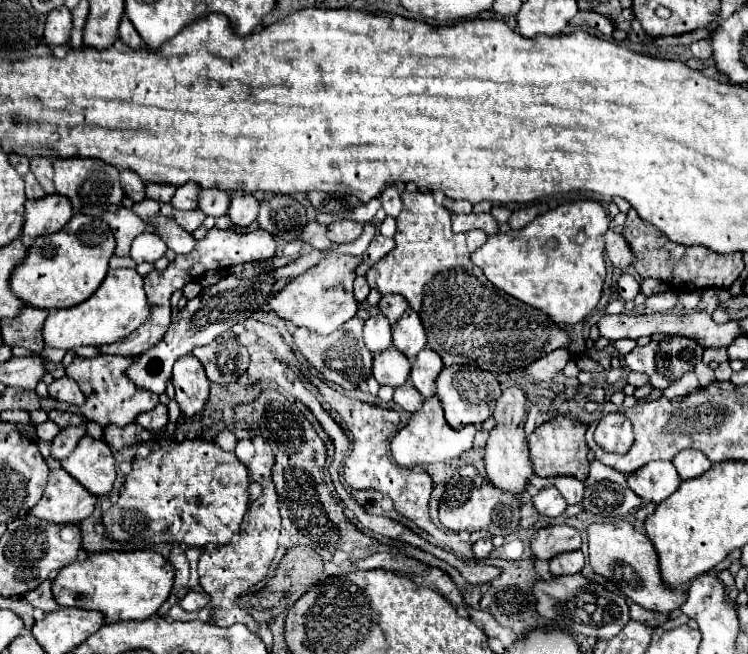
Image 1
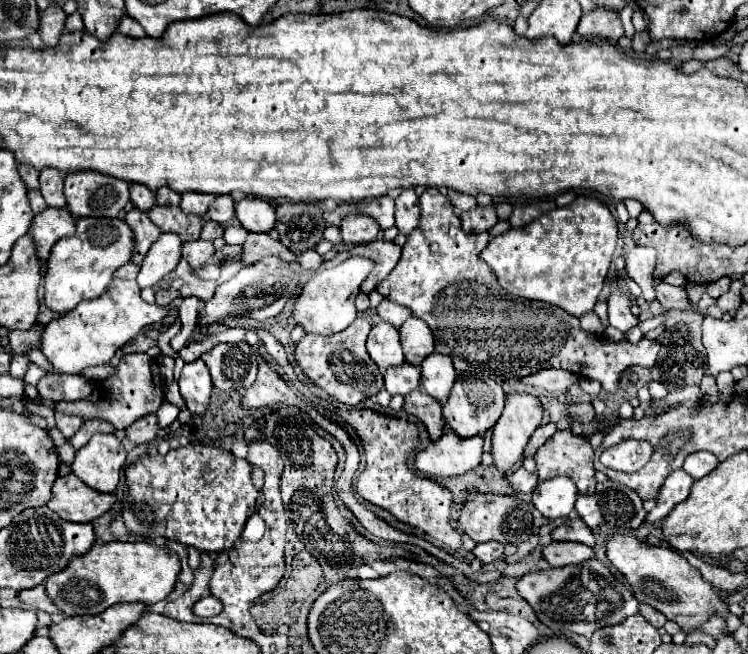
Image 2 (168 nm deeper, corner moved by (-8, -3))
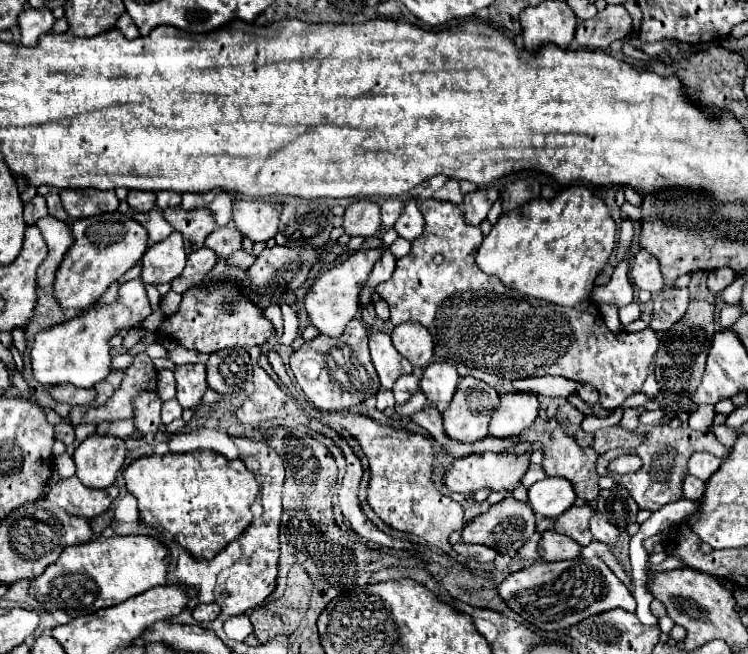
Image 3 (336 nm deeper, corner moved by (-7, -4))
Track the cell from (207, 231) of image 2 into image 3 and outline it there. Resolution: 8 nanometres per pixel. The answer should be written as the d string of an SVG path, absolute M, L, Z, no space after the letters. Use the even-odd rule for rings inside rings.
M219 227L205 239L205 245L209 249L213 249L217 253L217 257L227 257L227 255L239 251L241 243L243 243L243 237L241 237L241 233L237 233L235 227L233 229Z

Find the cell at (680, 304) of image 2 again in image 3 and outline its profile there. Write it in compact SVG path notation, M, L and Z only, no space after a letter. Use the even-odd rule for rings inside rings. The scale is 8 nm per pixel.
M669 287L655 297L655 309L651 319L651 329L667 331L675 321L679 321L689 305L689 289Z

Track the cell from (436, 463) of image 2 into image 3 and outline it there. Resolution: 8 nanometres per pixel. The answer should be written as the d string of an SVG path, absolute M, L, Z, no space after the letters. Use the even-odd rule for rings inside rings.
M485 453L485 455L471 455L465 459L457 459L445 473L447 489L455 493L475 493L479 489L489 491L507 491L511 493L523 479L529 469L529 453Z

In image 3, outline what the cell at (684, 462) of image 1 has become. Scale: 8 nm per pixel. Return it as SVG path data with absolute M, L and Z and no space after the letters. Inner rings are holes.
M693 453L689 459L689 473L693 477L699 477L703 481L707 481L719 467L721 467L723 459L709 455L709 453Z

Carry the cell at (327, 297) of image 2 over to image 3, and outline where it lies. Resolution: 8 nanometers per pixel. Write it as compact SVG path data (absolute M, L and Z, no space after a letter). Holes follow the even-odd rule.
M359 249L355 251L345 263L335 265L333 269L325 269L311 289L305 295L305 309L309 315L309 321L329 337L339 337L345 329L345 325L357 315L359 311L359 291L363 289L373 265L381 259L381 249Z

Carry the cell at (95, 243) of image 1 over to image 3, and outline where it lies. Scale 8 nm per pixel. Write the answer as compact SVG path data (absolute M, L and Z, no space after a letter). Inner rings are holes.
M103 213L71 223L75 237L55 275L55 299L63 309L85 311L93 307L107 287L129 271L147 251L147 229L127 213Z

